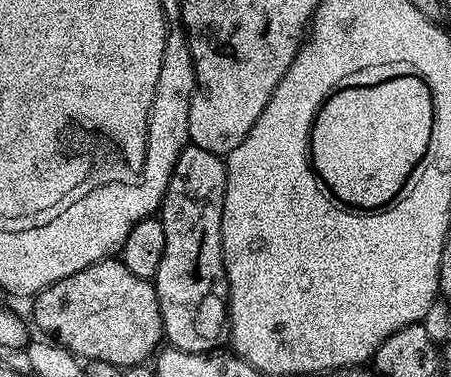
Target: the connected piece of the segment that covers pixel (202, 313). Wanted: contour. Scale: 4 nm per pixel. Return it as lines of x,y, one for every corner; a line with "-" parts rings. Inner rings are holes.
187,144
162,199
164,258
160,258
160,270
156,270
152,281
160,302
165,339
169,347
185,352
221,349
230,335
230,287
222,257
225,193
225,159
200,150
195,144

